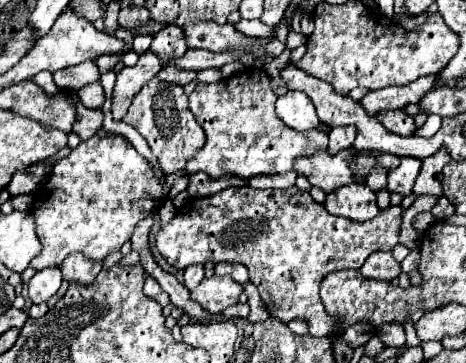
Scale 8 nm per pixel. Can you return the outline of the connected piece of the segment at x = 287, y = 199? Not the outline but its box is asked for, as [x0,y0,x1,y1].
[156,187,402,337]

